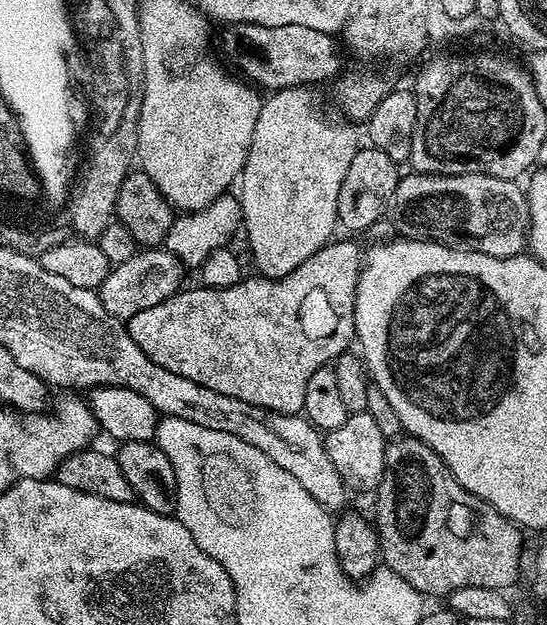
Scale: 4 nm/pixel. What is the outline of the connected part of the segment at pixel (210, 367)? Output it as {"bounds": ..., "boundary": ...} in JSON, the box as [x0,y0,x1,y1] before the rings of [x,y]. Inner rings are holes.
{"bounds":[125,240,364,414],"boundary":[[[332,240],[322,246],[305,264],[293,268],[289,276],[280,278],[264,278],[262,276],[244,277],[237,284],[225,288],[213,288],[202,284],[196,285],[196,290],[184,288],[179,293],[169,296],[169,300],[161,300],[161,304],[153,304],[153,308],[145,308],[145,312],[137,312],[137,316],[126,319],[125,325],[133,344],[153,360],[153,364],[161,364],[161,368],[169,368],[169,372],[177,372],[177,376],[185,376],[189,380],[197,380],[205,388],[213,388],[213,392],[225,392],[225,396],[237,396],[237,400],[245,400],[245,404],[260,406],[282,414],[299,414],[305,404],[305,388],[317,368],[334,363],[338,354],[344,353],[347,346],[352,345],[355,338],[355,297],[357,296],[357,280],[363,268],[364,255],[359,254],[359,246],[355,242],[338,242]]]}

